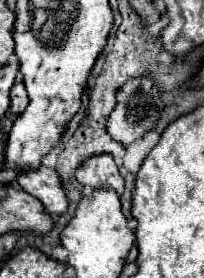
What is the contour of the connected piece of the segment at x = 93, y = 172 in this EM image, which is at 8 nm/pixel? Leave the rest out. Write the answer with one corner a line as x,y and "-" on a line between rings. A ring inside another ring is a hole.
110,154
94,156
88,162
84,162
76,170
76,180
82,186
90,186
92,190
98,188
112,188
118,194
124,194
124,178
118,172
118,166
114,164

